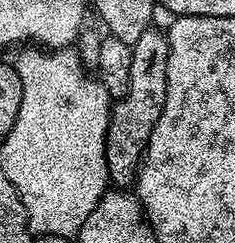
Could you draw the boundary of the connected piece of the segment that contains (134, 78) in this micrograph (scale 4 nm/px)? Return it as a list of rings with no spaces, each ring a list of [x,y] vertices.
[[[151,29],[140,36],[130,48],[132,73],[128,80],[128,93],[113,104],[110,125],[106,134],[106,173],[109,182],[118,189],[135,186],[142,156],[146,154],[150,130],[156,125],[168,97],[168,41],[160,30]]]

